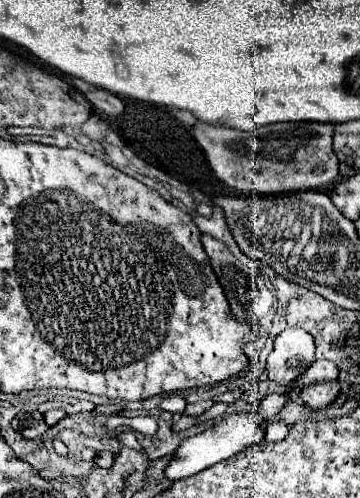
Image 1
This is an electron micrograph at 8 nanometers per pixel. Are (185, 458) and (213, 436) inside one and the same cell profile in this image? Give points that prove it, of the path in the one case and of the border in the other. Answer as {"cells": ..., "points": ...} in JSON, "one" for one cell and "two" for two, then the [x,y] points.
{"cells":"one","points":[[200,451]]}

